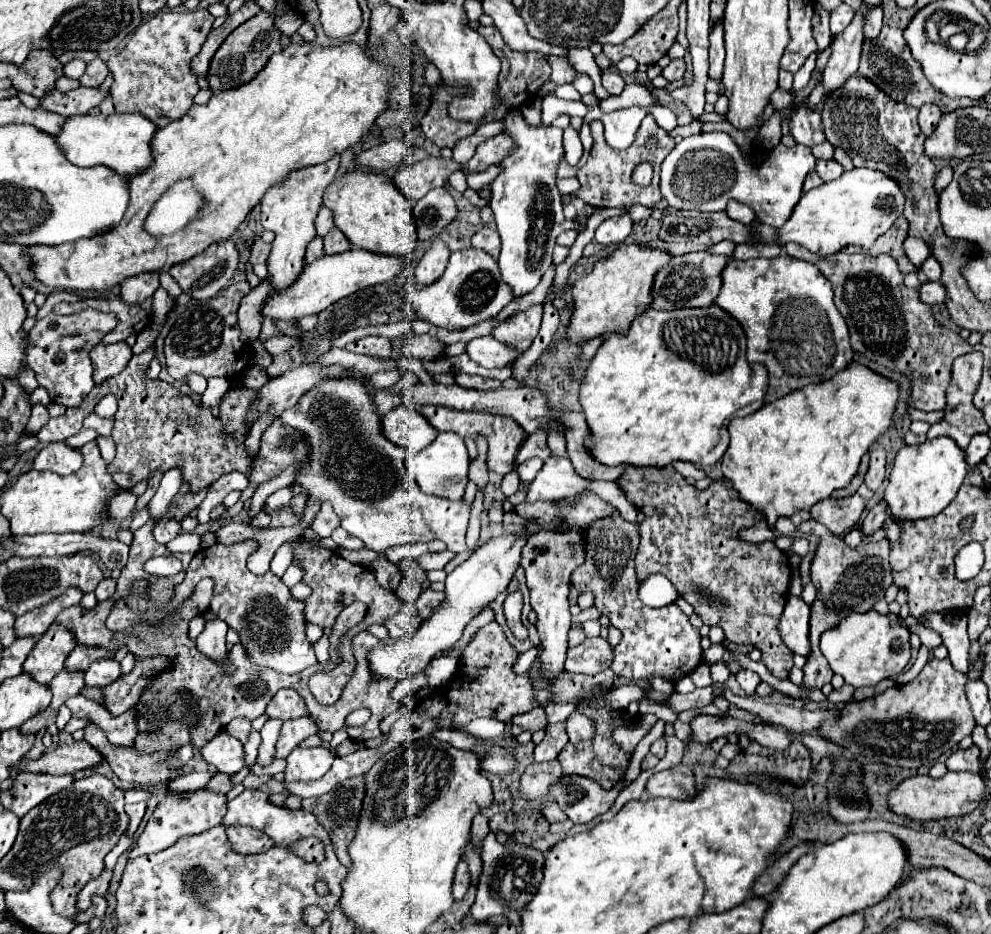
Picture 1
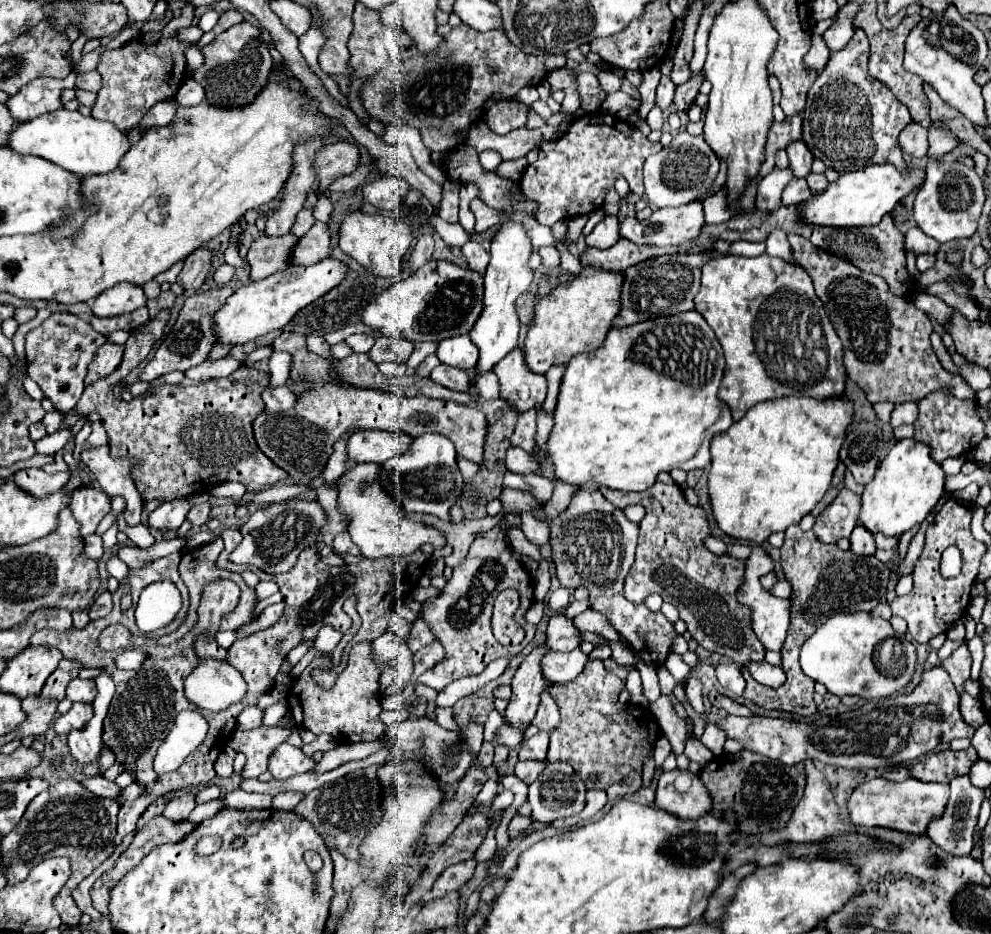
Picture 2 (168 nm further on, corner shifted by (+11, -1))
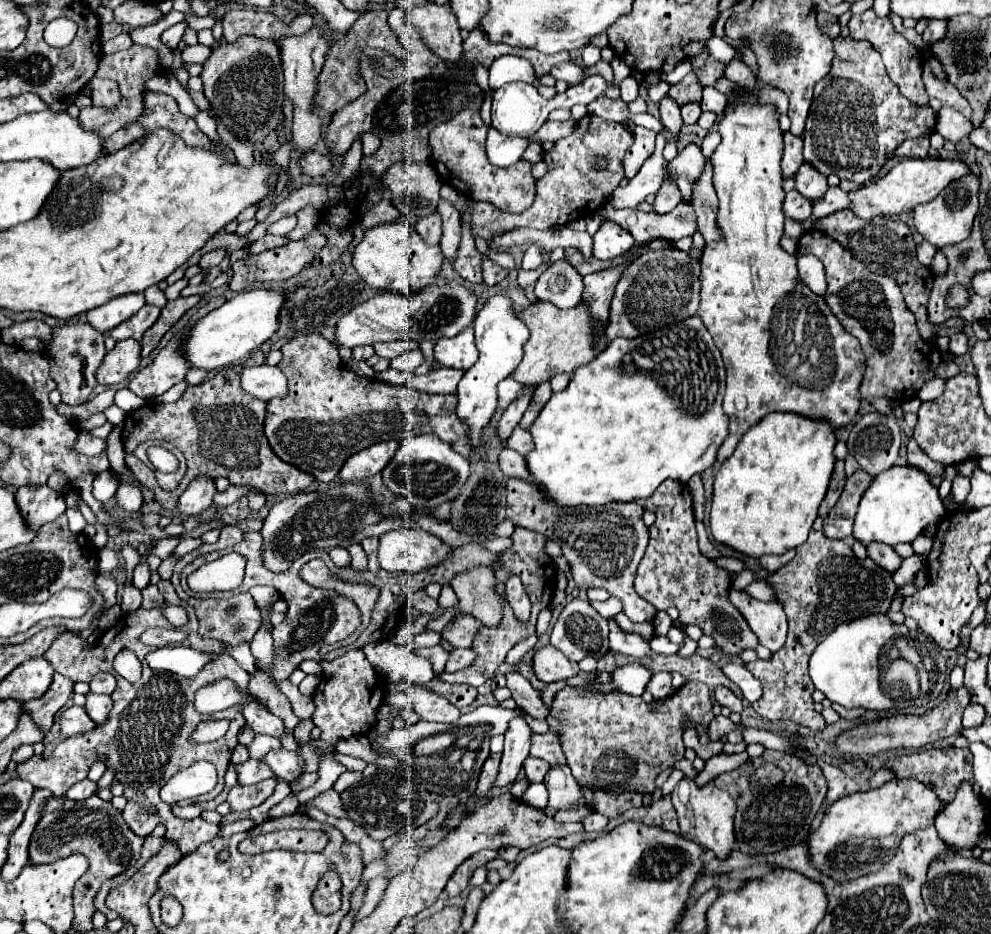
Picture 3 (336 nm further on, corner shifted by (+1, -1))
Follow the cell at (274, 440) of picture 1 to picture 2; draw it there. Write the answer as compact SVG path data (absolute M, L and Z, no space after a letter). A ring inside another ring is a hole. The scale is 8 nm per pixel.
M282 332L274 340L272 348L276 352L288 352L292 356L288 380L304 380L308 384L308 390L296 398L296 406L290 410L264 410L254 420L254 436L260 450L276 466L286 470L292 482L310 484L314 478L318 478L324 472L330 454L334 452L334 444L340 438L350 436L362 428L404 432L412 438L422 436L426 432L438 432L452 440L458 456L476 464L482 462L486 440L486 416L478 408L456 404L454 400L398 396L392 392L374 392L370 388L350 388L338 378L336 370L328 360L306 348L304 334Z

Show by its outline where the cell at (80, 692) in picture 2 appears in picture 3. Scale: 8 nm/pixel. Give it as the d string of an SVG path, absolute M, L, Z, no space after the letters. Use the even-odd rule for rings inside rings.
M88 692L86 694L86 712L90 714L90 718L96 722L96 724L102 724L112 708L112 698L106 696L106 694L94 694L94 692Z

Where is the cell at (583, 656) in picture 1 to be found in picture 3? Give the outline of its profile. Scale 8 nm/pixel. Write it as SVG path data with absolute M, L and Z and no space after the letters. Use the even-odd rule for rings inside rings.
M544 646L534 654L534 672L542 682L568 680L580 672L578 662L566 660L554 646Z

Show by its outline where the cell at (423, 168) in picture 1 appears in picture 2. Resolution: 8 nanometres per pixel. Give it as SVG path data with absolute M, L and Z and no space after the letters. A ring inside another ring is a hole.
M384 176L378 180L372 180L362 188L362 196L366 202L382 208L382 210L394 210L400 206L404 194L408 192L408 184L402 178Z

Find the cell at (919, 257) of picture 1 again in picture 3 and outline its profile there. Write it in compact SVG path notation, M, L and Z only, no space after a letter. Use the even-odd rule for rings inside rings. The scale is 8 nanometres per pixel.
M939 249L934 256L930 269L935 276L941 276L942 274L945 274L947 267L947 259Z

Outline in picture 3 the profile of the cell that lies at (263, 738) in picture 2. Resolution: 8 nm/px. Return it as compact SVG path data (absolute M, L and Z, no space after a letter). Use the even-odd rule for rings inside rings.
M246 760L244 764L236 766L238 784L256 784L266 778L272 778L274 772L262 760Z

